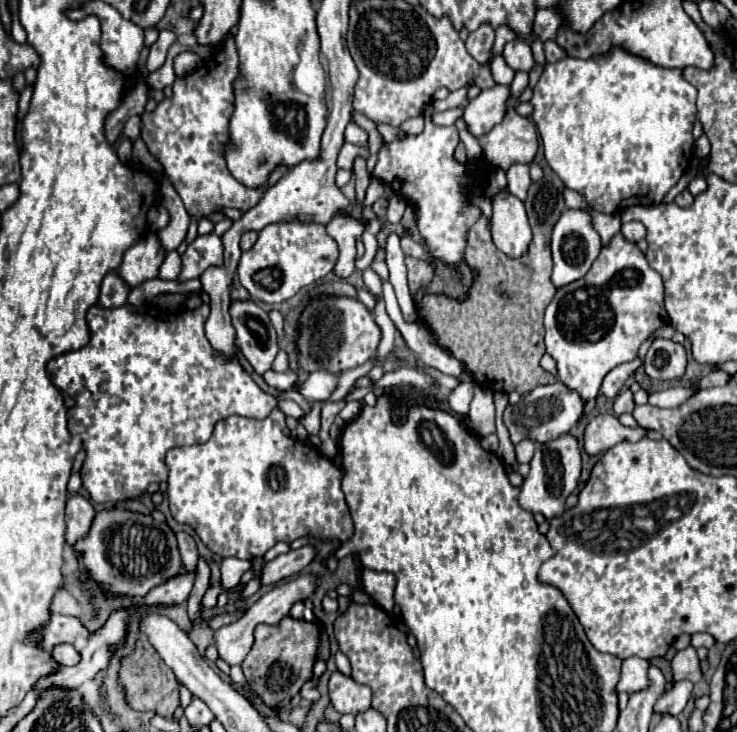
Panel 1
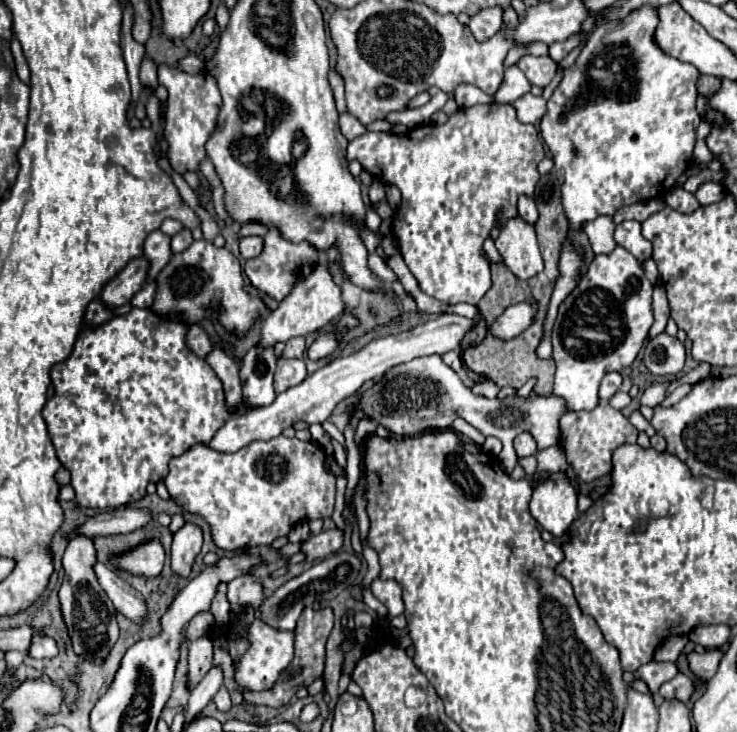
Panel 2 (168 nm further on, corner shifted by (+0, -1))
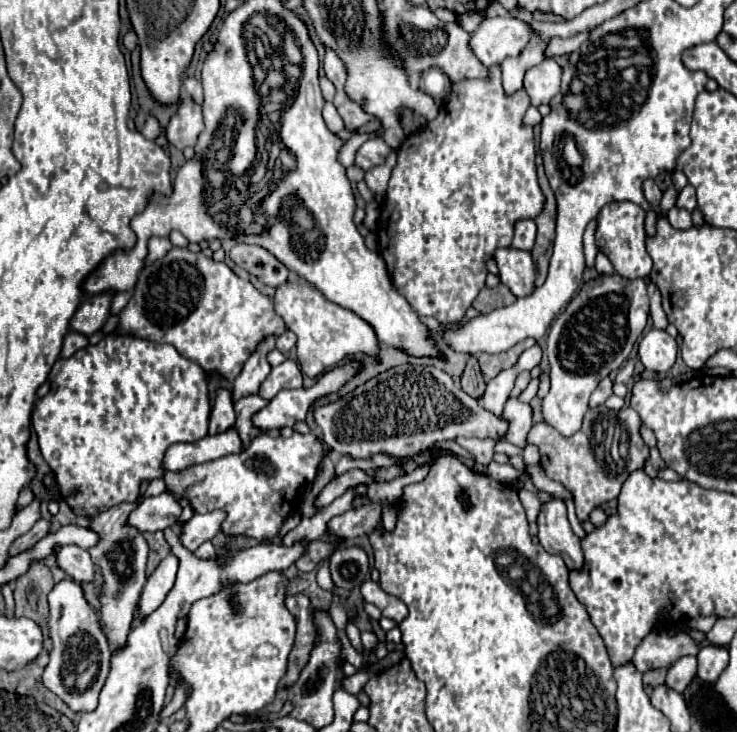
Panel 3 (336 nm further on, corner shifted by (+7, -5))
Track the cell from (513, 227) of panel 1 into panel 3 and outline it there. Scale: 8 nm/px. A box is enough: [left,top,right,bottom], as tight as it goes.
[495,248,535,298]

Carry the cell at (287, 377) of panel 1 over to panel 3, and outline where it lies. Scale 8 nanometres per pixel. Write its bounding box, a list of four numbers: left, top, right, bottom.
[259,360,303,400]

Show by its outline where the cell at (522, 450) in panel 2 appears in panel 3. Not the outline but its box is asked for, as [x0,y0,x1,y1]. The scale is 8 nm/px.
[503,398,533,448]

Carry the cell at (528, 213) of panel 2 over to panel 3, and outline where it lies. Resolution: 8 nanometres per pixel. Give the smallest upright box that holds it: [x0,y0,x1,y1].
[513,220,535,250]

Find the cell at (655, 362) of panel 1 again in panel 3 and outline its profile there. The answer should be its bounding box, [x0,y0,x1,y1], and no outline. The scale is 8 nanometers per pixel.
[639,330,677,374]

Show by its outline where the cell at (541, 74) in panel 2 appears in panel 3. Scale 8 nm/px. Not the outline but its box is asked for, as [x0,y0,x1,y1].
[523,58,561,106]

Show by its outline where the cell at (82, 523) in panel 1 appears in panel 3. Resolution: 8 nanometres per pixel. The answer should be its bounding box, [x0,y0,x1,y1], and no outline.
[43,578,111,714]

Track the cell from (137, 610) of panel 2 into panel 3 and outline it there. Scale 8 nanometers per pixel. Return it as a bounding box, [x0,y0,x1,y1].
[55,546,95,582]

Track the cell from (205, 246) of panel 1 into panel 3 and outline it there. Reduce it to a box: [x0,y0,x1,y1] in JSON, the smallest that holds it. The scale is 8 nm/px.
[117,248,285,380]

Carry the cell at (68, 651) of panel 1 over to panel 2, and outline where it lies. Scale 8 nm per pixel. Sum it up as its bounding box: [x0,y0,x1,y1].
[28,632,58,658]

